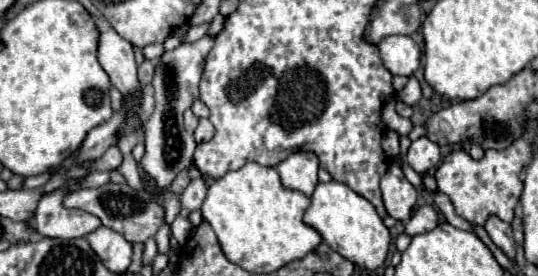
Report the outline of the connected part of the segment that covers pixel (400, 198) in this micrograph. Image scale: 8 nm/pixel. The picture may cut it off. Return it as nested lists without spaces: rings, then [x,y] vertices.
[[[398,163],[390,165],[380,187],[384,191],[384,205],[386,205],[388,215],[394,219],[400,219],[400,221],[410,219],[412,207],[416,205],[416,189],[404,177]]]

